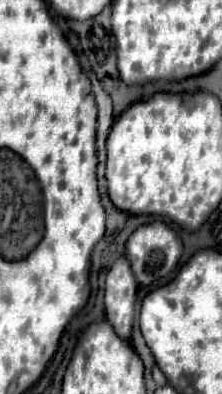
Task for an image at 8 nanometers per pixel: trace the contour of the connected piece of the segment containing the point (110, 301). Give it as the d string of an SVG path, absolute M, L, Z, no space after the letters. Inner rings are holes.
M125 257L117 259L107 273L105 287L105 317L115 329L115 333L123 339L131 339L133 317L135 317L135 295L137 283L131 271L131 265Z

